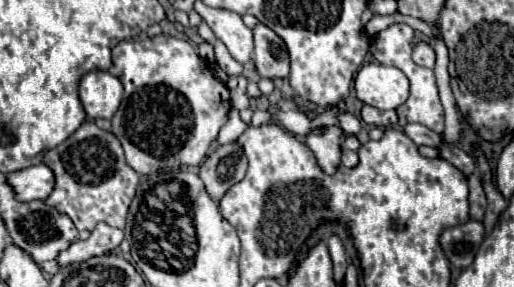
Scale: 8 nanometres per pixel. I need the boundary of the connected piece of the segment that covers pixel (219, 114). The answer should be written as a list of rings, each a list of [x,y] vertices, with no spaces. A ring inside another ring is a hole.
[[[166,35],[120,41],[112,49],[110,73],[124,85],[120,109],[112,117],[112,133],[122,143],[126,161],[136,173],[150,175],[164,167],[196,167],[206,159],[206,153],[218,139],[218,131],[230,119],[232,103],[228,87],[212,75],[188,41]]]

